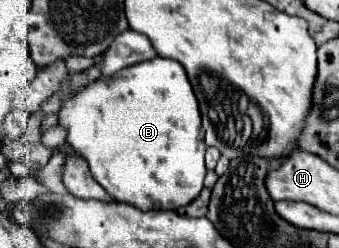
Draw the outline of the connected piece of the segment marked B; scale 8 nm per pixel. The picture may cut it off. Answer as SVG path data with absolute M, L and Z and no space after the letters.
M154 58L154 60L148 60L148 62L140 62L140 64L134 64L118 74L114 74L112 78L108 80L96 80L92 82L90 86L86 86L82 90L82 94L76 94L74 98L68 98L66 102L62 102L62 110L60 110L60 124L68 128L68 138L66 142L78 152L82 154L88 164L90 164L90 172L94 176L94 180L116 200L116 202L126 202L126 204L132 204L140 210L178 210L186 204L190 204L198 194L200 190L204 188L204 176L206 176L206 166L204 166L204 130L202 130L202 120L200 120L200 110L198 110L198 100L194 96L194 90L188 82L188 76L186 76L186 70L180 62L174 62L174 60L168 60L168 58Z

